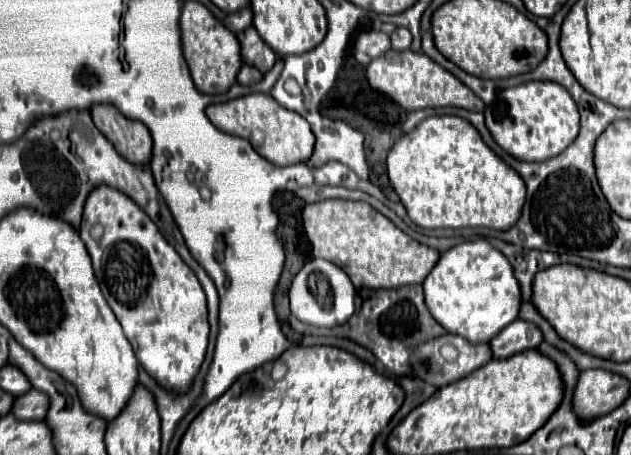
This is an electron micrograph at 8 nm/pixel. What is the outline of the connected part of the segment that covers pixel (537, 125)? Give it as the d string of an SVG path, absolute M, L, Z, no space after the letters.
M528 81L498 93L484 111L486 127L494 141L522 161L546 161L562 153L580 131L580 115L574 99L552 81Z

